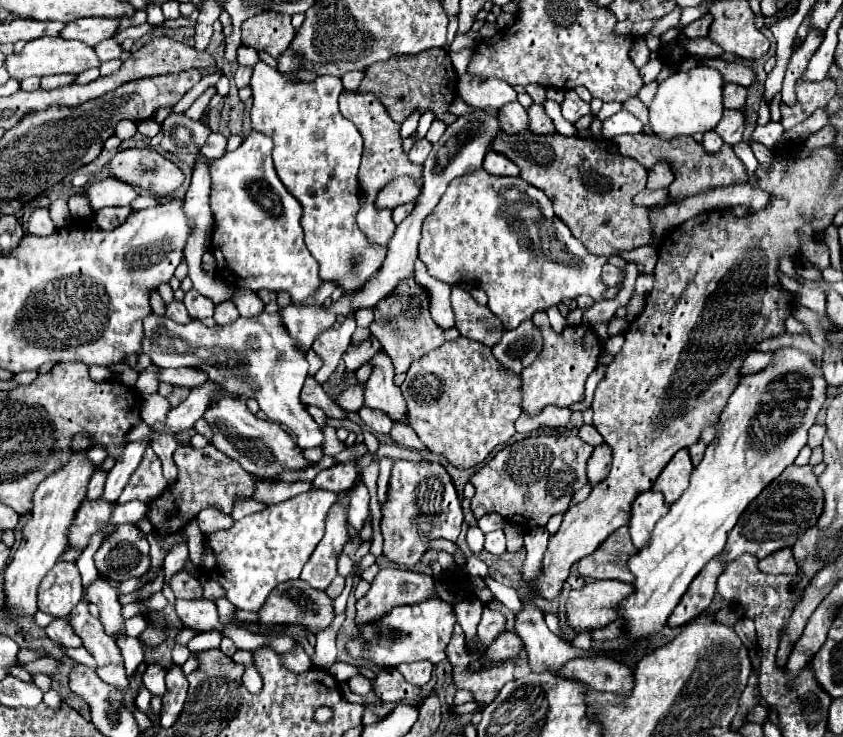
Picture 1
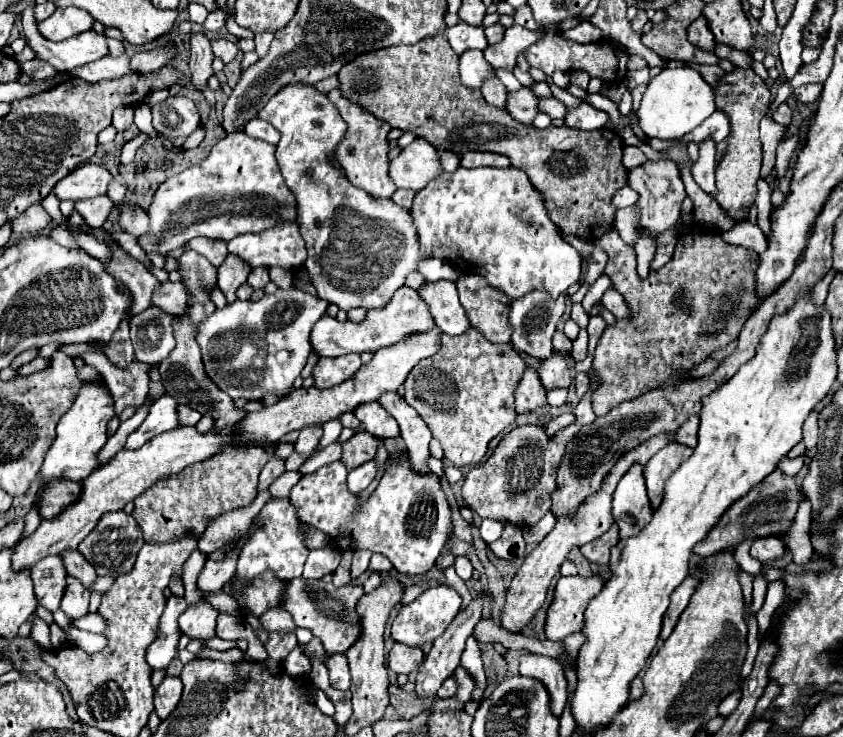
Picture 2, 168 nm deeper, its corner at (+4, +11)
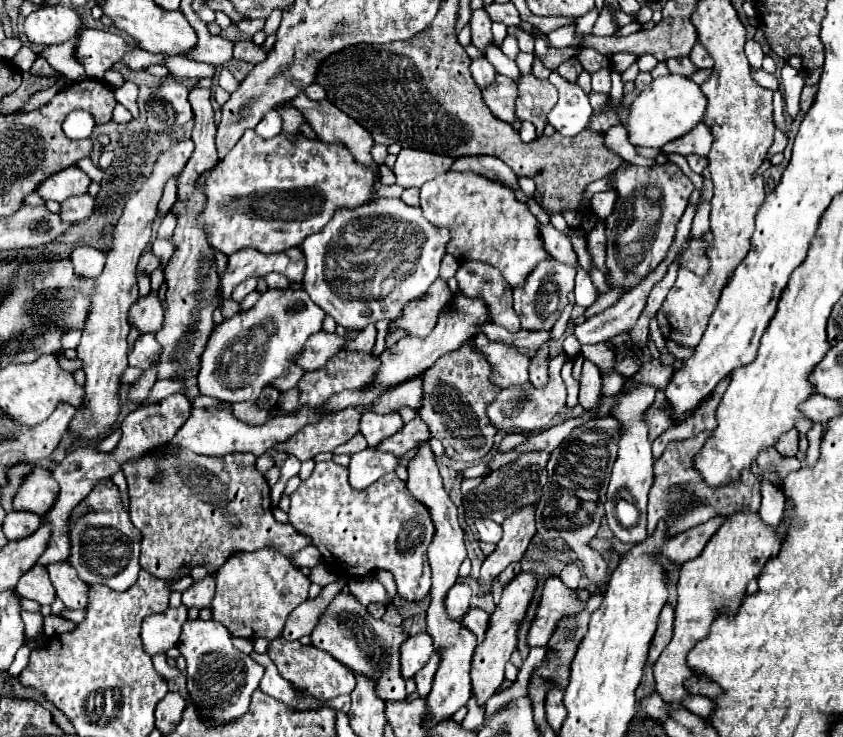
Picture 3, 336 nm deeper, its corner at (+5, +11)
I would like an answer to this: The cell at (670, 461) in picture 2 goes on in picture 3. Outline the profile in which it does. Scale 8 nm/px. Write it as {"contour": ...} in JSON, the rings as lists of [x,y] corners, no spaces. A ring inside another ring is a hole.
{"contour":[[[700,432],[698,436],[692,436],[688,440],[678,440],[678,442],[670,442],[668,448],[664,450],[664,454],[654,462],[654,486],[650,490],[648,496],[648,534],[652,534],[652,530],[656,528],[658,520],[664,518],[666,522],[672,522],[674,536],[678,532],[684,532],[696,524],[702,524],[706,520],[710,520],[710,516],[714,514],[734,514],[740,510],[750,510],[750,512],[758,512],[760,508],[760,482],[756,480],[756,476],[746,470],[742,480],[738,484],[730,484],[730,486],[720,486],[720,488],[708,488],[696,470],[692,470],[692,458],[694,454],[702,448],[704,440],[708,438],[708,432]]]}

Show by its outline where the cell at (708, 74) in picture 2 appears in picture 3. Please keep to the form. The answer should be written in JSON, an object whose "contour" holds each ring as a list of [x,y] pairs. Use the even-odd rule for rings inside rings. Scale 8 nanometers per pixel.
{"contour":[[[672,58],[672,60],[666,60],[666,66],[670,68],[672,74],[684,74],[684,76],[690,76],[690,74],[698,72],[698,68],[692,64],[690,58]]]}

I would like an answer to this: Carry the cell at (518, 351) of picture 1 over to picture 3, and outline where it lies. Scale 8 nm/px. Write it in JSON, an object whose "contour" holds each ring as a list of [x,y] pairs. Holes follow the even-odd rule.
{"contour":[[[544,260],[538,268],[526,278],[522,288],[514,288],[514,310],[522,322],[524,330],[550,330],[560,318],[562,310],[568,306],[568,292],[574,288],[576,270],[560,264],[556,260]]]}

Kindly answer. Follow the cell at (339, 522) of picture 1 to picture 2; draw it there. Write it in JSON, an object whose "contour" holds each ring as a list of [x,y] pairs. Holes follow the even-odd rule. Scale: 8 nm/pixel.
{"contour":[[[321,548],[321,550],[311,550],[309,558],[305,562],[305,570],[303,570],[303,578],[323,578],[325,574],[333,574],[335,568],[339,566],[341,554],[329,548]]]}

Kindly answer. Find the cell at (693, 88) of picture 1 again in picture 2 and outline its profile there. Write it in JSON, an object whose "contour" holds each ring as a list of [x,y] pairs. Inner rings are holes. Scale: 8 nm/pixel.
{"contour":[[[681,66],[681,68],[663,68],[659,76],[655,76],[641,100],[641,106],[637,110],[639,126],[649,138],[661,138],[661,140],[677,140],[689,134],[693,128],[697,128],[707,116],[715,112],[715,96],[713,88],[707,86],[707,82],[695,72],[693,68]]]}

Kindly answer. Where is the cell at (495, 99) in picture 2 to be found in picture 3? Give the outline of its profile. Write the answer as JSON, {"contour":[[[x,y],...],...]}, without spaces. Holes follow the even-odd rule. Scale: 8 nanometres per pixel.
{"contour":[[[486,58],[472,60],[470,72],[472,72],[472,78],[474,78],[474,82],[478,84],[480,90],[486,90],[496,80],[496,70],[494,70],[494,66]]]}

